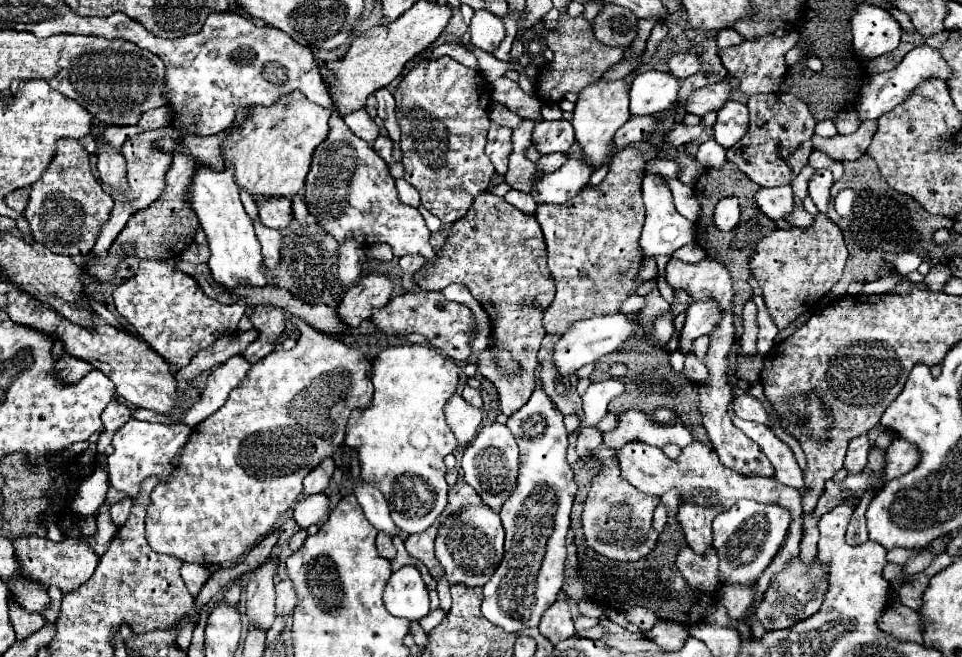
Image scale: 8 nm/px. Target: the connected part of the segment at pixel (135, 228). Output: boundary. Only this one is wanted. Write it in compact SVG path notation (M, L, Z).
M173 155L173 163L165 175L165 189L151 207L137 211L117 235L109 247L109 255L99 261L91 261L87 271L99 281L125 281L135 275L141 259L175 259L181 255L183 247L191 245L199 221L187 207L187 187L191 187L191 175L195 173L195 161L185 155Z

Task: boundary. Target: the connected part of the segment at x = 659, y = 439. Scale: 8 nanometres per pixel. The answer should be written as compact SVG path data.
M629 409L617 417L615 429L603 435L603 443L611 449L619 449L629 441L641 441L653 447L665 447L669 443L687 447L693 443L693 437L683 425L661 425L655 423L647 413Z

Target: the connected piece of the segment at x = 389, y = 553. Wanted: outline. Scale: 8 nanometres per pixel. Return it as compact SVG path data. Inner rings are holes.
M379 531L379 535L377 535L377 551L379 551L379 555L381 557L385 557L385 559L395 559L395 547L393 547L393 543L391 543L391 535L389 533L385 533L385 531Z

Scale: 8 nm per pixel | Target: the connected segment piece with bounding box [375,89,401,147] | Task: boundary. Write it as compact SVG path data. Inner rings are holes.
M379 89L375 93L375 99L377 99L377 115L383 119L385 131L391 137L393 145L397 147L401 133L399 133L399 125L395 119L395 99L393 99L391 91L387 91L387 89Z

